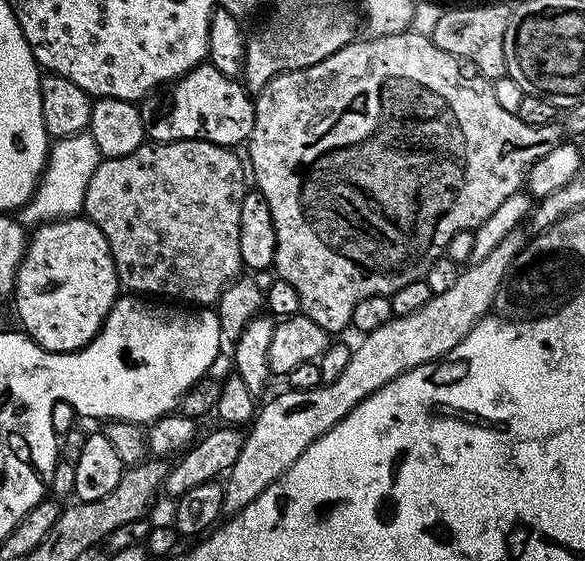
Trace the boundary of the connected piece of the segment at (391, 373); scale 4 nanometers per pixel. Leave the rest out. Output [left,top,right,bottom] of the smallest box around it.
[223,226,529,516]

